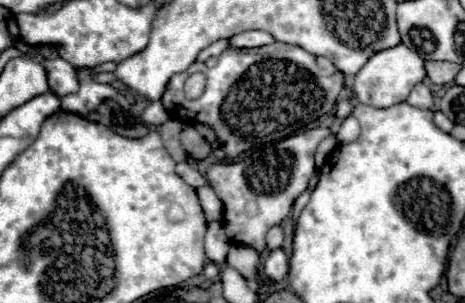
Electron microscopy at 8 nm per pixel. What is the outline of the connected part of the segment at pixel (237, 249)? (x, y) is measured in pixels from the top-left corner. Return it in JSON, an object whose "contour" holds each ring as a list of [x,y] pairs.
{"contour":[[[233,244],[227,256],[227,264],[243,274],[243,278],[253,278],[259,268],[259,254],[245,244]]]}

